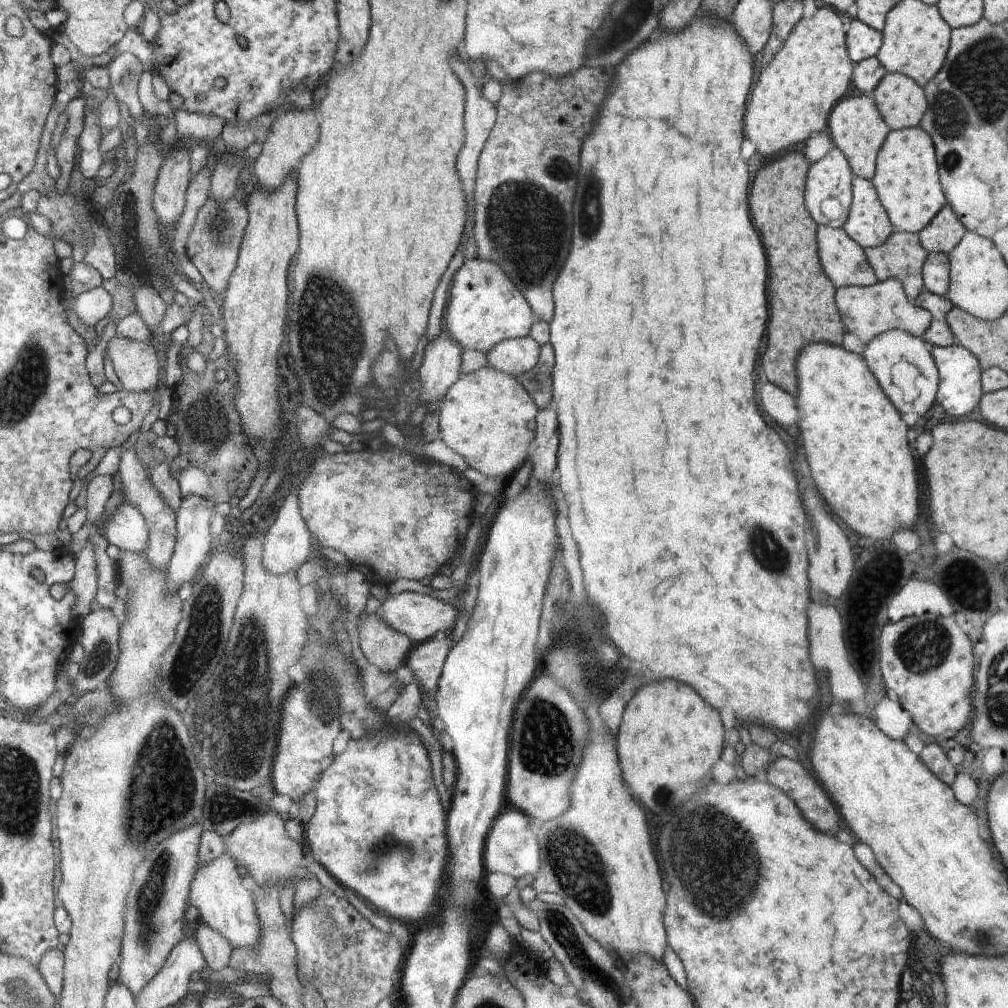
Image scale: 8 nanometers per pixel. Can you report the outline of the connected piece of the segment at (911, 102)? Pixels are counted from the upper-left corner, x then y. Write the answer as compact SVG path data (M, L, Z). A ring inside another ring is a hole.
M887 73L872 94L890 131L918 127L928 108L924 90L901 73Z

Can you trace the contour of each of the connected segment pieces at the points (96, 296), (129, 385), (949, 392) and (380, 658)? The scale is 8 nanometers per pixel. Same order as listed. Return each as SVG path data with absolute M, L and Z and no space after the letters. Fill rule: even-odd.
M101 286L74 299L74 311L86 327L94 327L113 309L113 297Z
M119 335L107 344L107 354L114 365L114 372L124 390L132 393L152 393L161 385L158 373L157 346L138 343Z
M955 344L948 347L934 346L932 358L939 372L940 383L937 391L937 403L941 404L950 417L966 416L979 406L983 391L981 369L978 360L966 348Z
M377 613L368 616L359 616L358 646L362 649L364 658L385 676L394 670L404 669L404 664L410 656L414 643L404 636L402 632L396 632L390 628Z

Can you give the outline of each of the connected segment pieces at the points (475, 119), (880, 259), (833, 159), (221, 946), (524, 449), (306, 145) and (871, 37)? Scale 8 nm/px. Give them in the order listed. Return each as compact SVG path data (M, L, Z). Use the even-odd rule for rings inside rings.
M459 56L451 59L450 67L452 71L458 76L460 83L465 89L465 112L464 112L464 125L465 125L465 140L462 148L458 152L457 157L457 171L461 176L461 183L463 184L463 191L466 194L467 201L471 201L471 209L473 208L473 191L475 188L475 179L477 172L477 163L488 138L490 137L492 128L498 118L498 111L496 105L489 102L482 94L482 84L476 81L472 75L471 67L468 62L462 60Z
M895 231L882 244L873 248L868 248L865 252L869 256L870 266L876 272L877 281L885 282L890 278L896 278L902 282L906 296L910 302L915 302L916 298L925 290L922 268L928 258L928 252L922 247L918 233Z
M834 146L824 158L814 162L806 178L806 207L818 227L825 225L833 228L841 228L849 219L849 212L853 202L853 180L855 179L849 160L842 154L838 146ZM835 198L842 205L842 216L838 220L830 220L822 213L822 202Z
M205 924L196 930L195 942L204 956L207 967L214 971L228 967L233 947L222 934Z
M490 366L462 373L443 397L440 410L442 441L464 458L468 468L488 476L508 476L528 458L528 444L534 440L539 409L517 378Z
M312 108L289 111L276 118L262 144L262 154L251 164L256 185L265 191L274 191L276 188L280 188L285 179L291 173L296 172L294 171L296 164L301 162L301 159L311 151L312 146L319 140L320 131L321 124L318 114Z
M854 19L848 36L849 58L851 62L860 63L880 53L883 35Z

